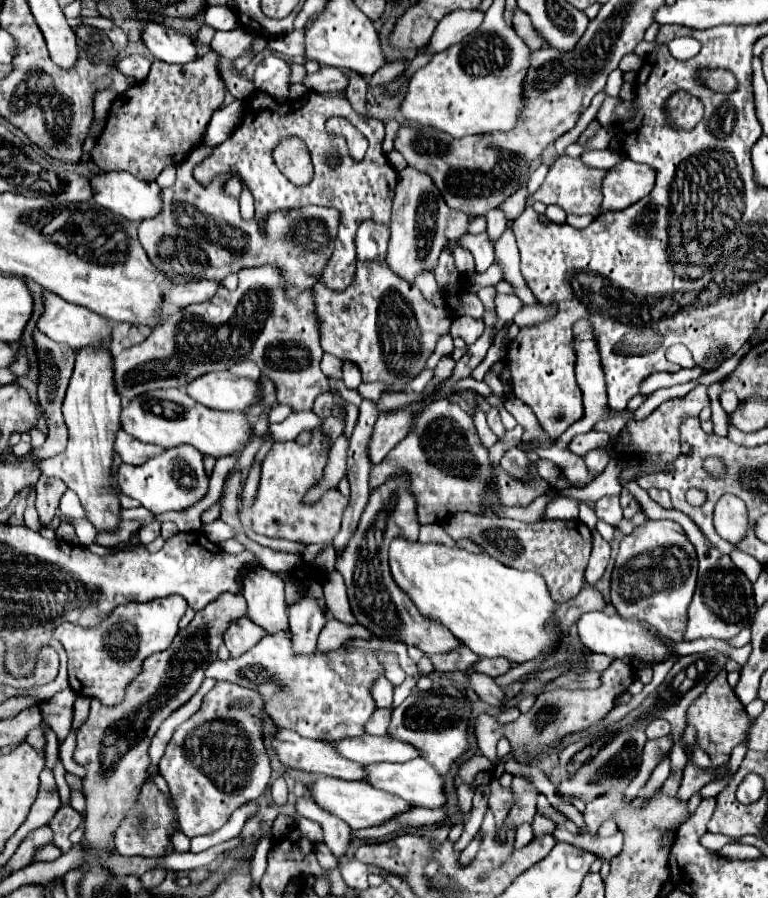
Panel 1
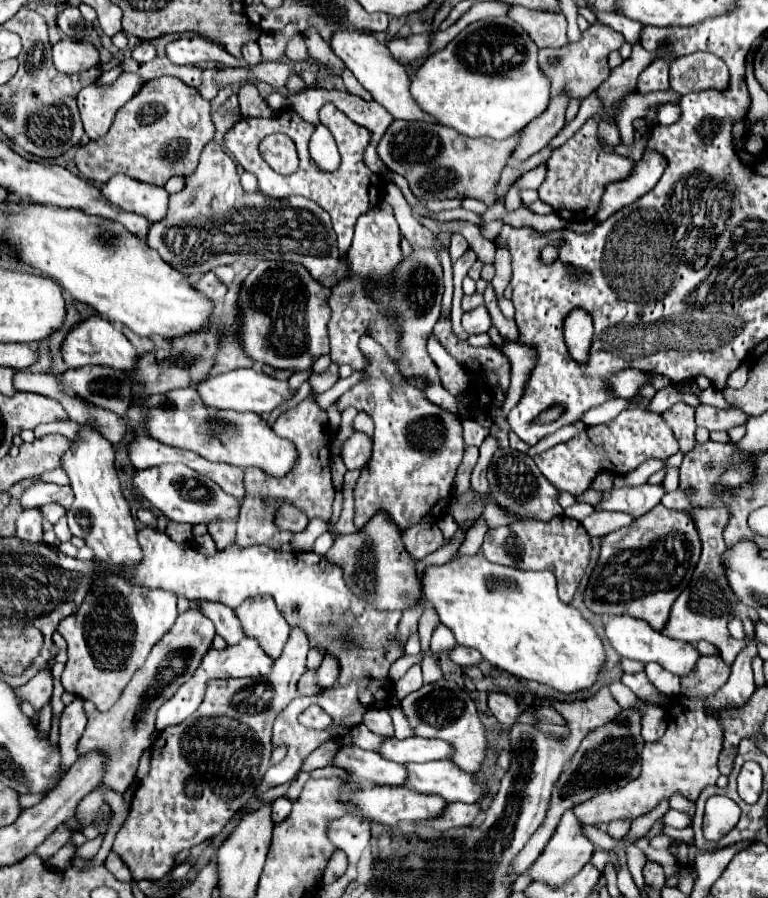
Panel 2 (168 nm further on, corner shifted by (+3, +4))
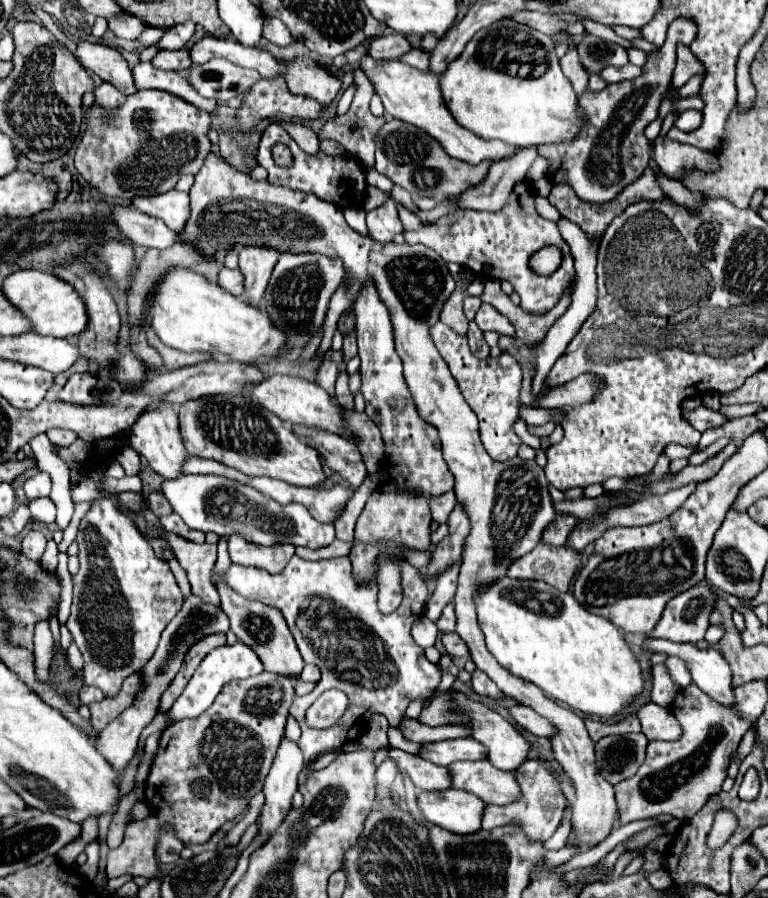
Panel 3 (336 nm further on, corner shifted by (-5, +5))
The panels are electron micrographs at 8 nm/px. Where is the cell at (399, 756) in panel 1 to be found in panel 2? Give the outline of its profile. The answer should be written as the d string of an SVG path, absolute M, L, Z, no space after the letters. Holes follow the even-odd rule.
M386 737L378 747L378 753L394 763L426 763L434 759L446 759L452 755L452 747L440 739L424 739L424 737L408 737L396 739Z

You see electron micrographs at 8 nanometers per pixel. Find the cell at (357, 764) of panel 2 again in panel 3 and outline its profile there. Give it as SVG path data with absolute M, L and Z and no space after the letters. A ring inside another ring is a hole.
M396 748L390 750L390 760L396 762L400 772L408 772L414 786L420 790L452 788L452 782L448 782L448 768L444 768L444 766L438 766L420 756L412 756L412 754L406 754Z

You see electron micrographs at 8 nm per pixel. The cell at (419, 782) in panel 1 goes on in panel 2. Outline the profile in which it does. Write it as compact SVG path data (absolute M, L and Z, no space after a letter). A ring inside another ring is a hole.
M448 759L428 761L428 763L408 763L406 787L420 791L424 795L440 795L448 803L478 803L484 797L484 789L474 781L470 773L460 771Z

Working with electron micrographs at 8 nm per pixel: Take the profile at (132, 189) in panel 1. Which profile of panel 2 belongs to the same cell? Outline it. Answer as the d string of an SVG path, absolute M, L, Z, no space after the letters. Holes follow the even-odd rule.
M112 175L102 187L102 195L124 211L138 213L148 221L160 221L168 211L168 193L164 187L138 183L126 175Z

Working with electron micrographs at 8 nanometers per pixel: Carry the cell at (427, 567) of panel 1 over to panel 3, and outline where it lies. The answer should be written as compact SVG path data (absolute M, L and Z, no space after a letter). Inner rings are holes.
M506 576L476 594L476 610L478 624L486 636L486 646L494 658L512 674L536 684L552 700L560 700L574 710L604 720L622 714L626 706L644 692L642 668L628 648L624 634L608 622L608 618L584 610L570 592L560 592L544 582L512 580Z

